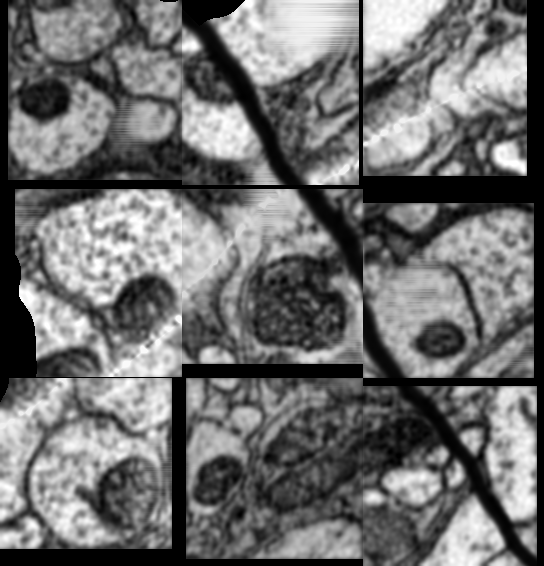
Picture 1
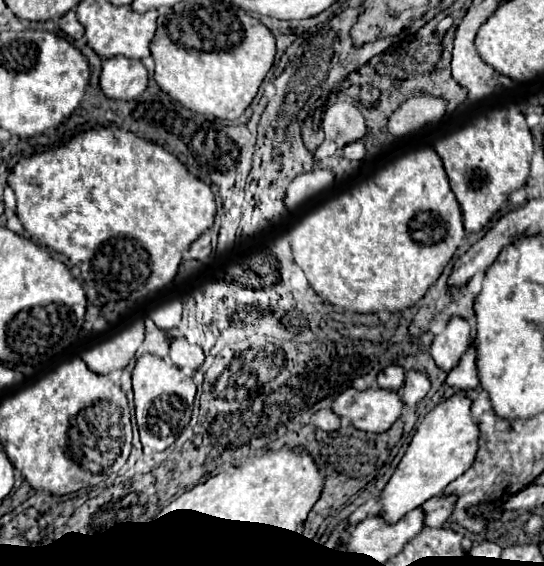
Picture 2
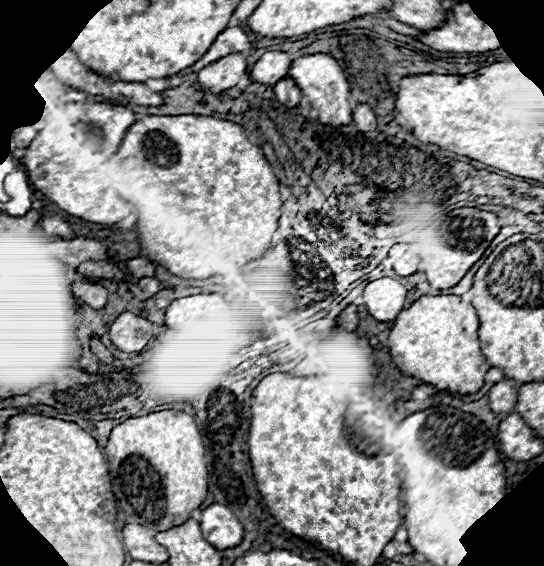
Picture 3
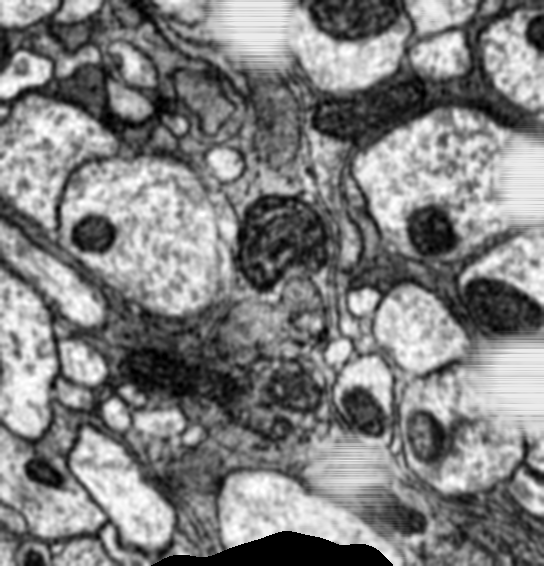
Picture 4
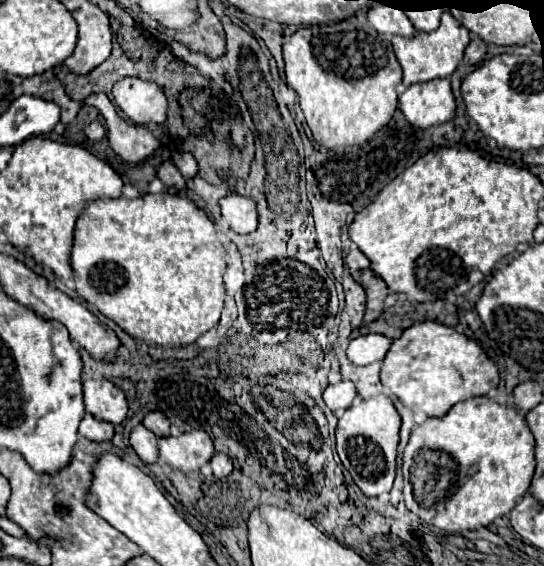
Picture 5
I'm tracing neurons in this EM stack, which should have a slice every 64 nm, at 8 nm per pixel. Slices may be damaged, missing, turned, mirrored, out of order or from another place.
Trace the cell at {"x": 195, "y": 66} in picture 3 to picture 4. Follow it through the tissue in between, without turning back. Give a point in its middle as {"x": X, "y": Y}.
{"x": 73, "y": 397}

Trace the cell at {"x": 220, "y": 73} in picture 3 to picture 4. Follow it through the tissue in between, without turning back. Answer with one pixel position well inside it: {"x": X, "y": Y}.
{"x": 80, "y": 364}

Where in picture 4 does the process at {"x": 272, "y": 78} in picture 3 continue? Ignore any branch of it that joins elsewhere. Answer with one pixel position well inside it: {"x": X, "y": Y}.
{"x": 115, "y": 412}

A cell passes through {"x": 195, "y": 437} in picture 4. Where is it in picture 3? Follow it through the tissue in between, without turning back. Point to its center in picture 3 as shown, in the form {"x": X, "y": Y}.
{"x": 363, "y": 115}

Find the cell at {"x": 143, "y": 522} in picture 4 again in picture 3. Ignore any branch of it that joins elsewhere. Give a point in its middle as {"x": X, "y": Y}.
{"x": 295, "y": 4}

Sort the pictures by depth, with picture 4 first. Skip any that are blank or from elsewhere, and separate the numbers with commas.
4, 5, 1, 2, 3

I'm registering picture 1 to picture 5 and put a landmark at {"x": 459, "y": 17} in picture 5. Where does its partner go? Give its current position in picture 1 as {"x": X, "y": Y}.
{"x": 119, "y": 34}

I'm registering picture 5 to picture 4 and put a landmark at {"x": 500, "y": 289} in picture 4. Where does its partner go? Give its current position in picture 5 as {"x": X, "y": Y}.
{"x": 525, "y": 313}

